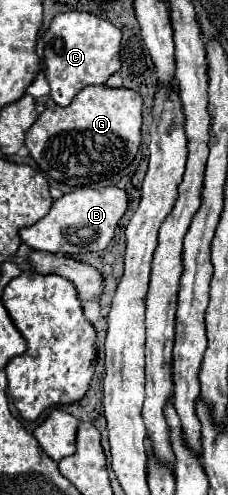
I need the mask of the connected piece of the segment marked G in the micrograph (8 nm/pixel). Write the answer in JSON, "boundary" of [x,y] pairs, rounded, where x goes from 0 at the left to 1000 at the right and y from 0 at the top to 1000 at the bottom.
{"boundary":[[[399,172],[338,188],[303,216],[206,216],[118,265],[118,301],[189,349],[311,378],[425,374],[539,345],[618,293],[627,200],[575,180]]]}

